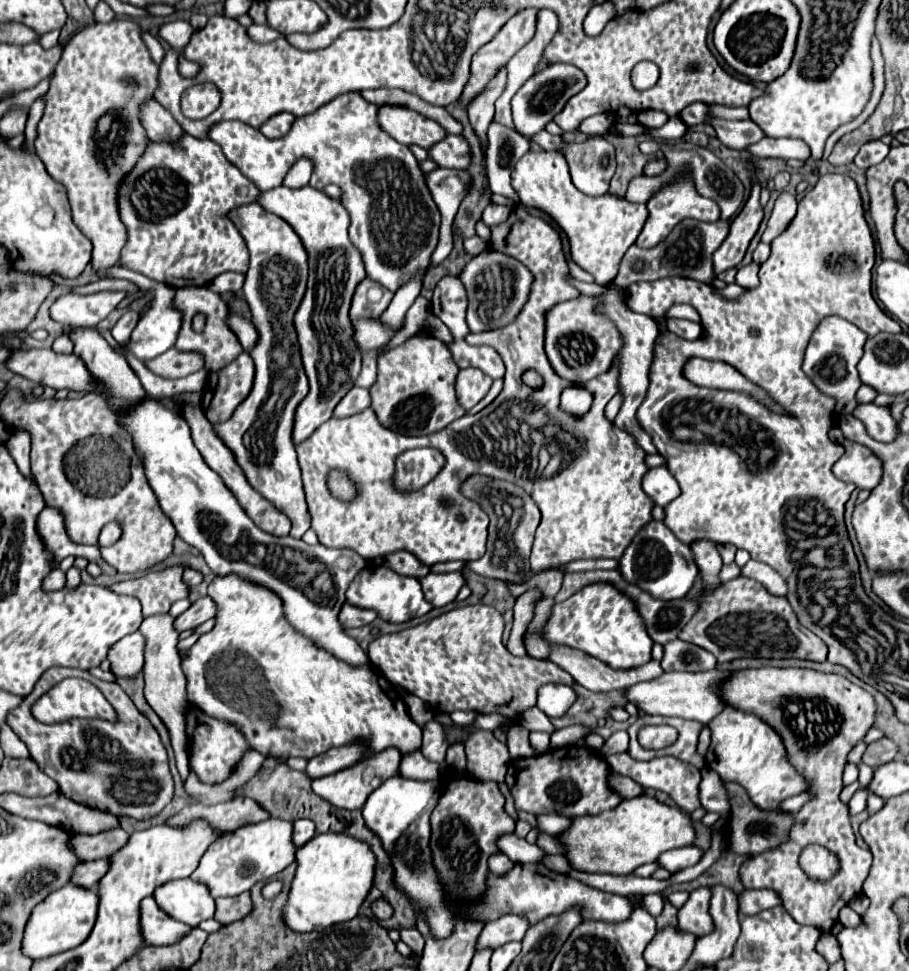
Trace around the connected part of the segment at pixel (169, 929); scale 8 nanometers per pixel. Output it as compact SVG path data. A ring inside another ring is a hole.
M145 897L141 901L141 933L145 945L171 945L189 931L191 927L163 913L153 897Z

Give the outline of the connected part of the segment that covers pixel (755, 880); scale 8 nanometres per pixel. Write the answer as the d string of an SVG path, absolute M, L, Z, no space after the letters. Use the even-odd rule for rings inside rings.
M793 667L735 671L727 681L721 681L719 695L727 707L759 717L779 733L787 753L791 753L791 765L807 781L807 793L813 797L795 813L795 823L789 829L787 841L765 853L751 855L741 865L739 879L745 889L773 889L779 895L781 905L797 923L831 931L837 923L839 911L863 891L863 883L871 867L871 851L861 849L855 843L849 823L849 807L839 799L839 795L843 789L847 753L873 725L875 701L865 689L853 685L841 675ZM817 697L819 703L815 701ZM811 843L823 845L839 857L841 869L831 881L811 881L799 869L799 853Z

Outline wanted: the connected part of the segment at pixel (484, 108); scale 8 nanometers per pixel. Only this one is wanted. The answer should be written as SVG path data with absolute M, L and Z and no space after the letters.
M501 69L497 73L497 77L489 83L489 87L467 105L467 113L469 113L469 123L475 131L475 135L481 141L483 151L487 151L487 129L493 121L495 115L495 101L501 95L503 87L505 87L505 79L507 79L507 71Z

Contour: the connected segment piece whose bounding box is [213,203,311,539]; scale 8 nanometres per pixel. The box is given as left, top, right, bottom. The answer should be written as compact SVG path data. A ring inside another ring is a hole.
M259 203L237 207L229 213L229 217L243 235L251 253L243 295L251 307L253 325L259 331L259 341L249 351L255 361L255 385L249 397L227 421L213 423L213 431L233 451L235 461L243 469L247 481L267 501L271 501L275 509L291 519L293 527L289 535L301 539L303 533L311 527L311 517L307 513L291 429L295 407L307 395L309 383L301 365L293 315L307 287L307 253L299 235L281 217L265 211Z

